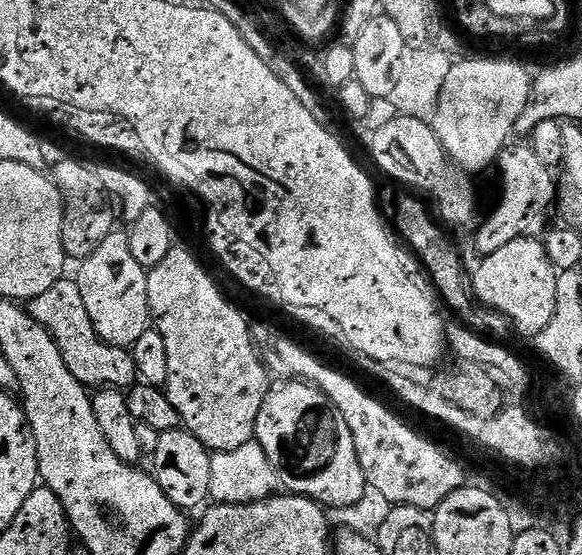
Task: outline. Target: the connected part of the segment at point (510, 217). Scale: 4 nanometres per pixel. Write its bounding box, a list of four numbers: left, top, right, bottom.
[476,144,556,257]

